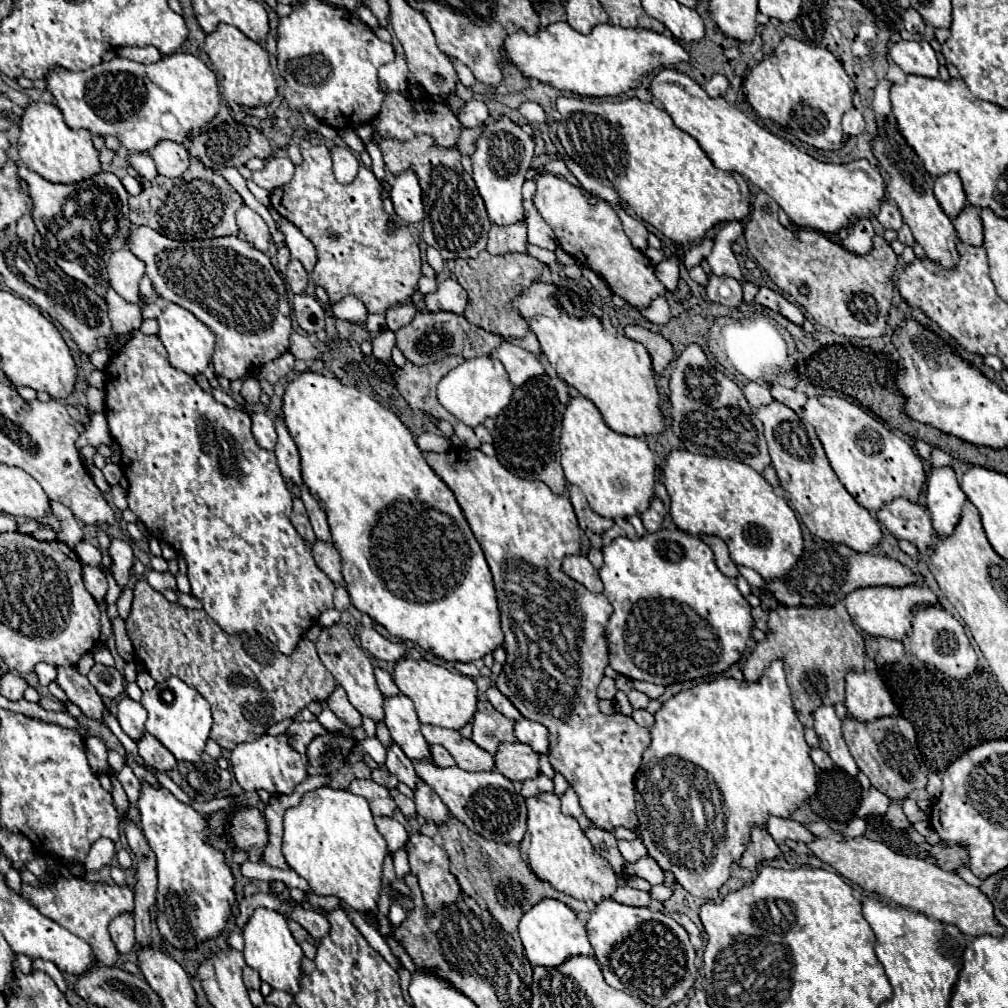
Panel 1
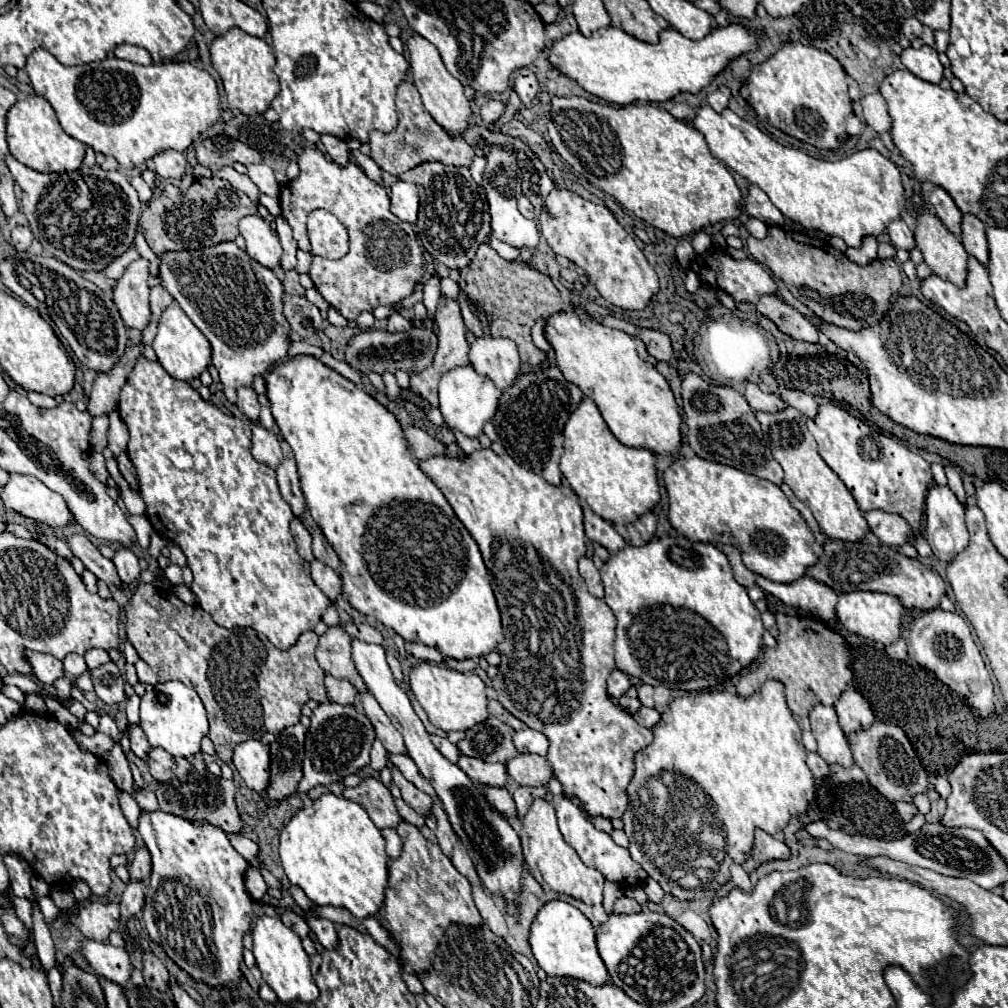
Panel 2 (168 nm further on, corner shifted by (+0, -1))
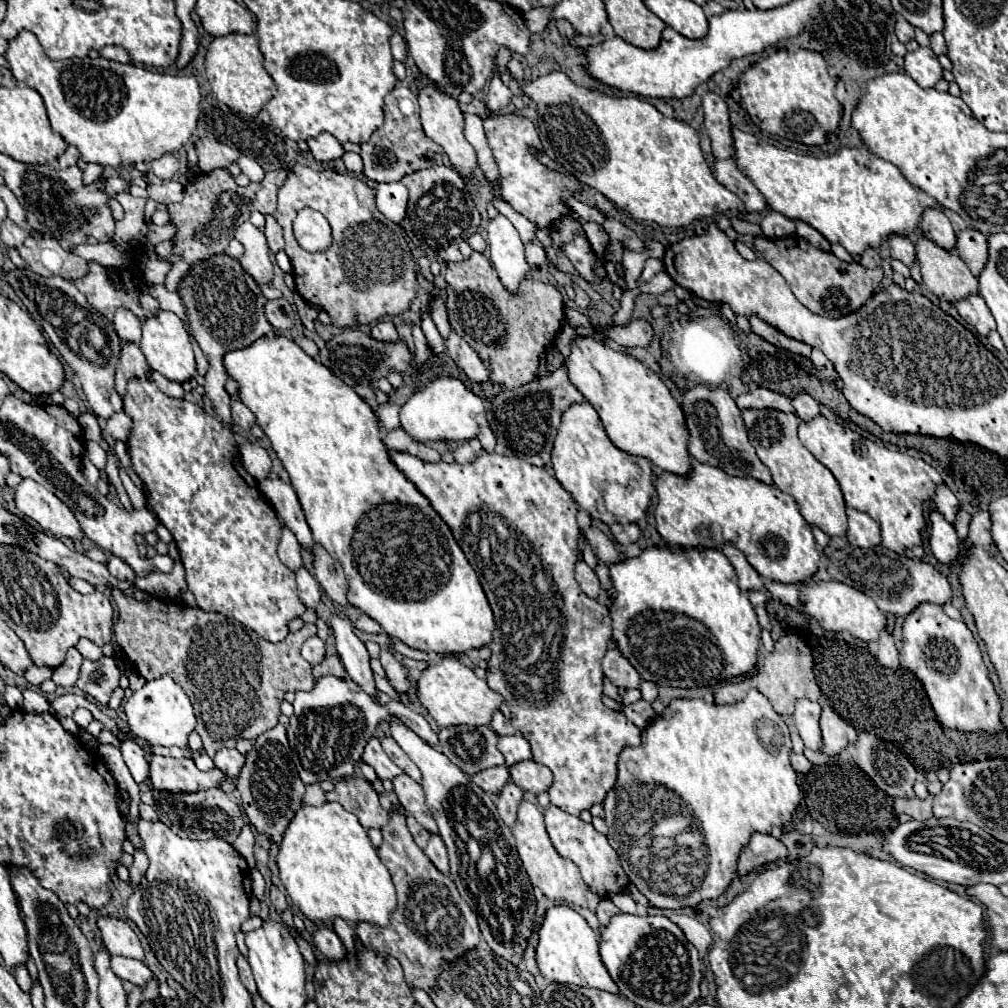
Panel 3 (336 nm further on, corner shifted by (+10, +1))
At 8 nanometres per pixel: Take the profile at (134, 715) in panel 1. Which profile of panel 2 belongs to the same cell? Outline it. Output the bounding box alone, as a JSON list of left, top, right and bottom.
[127,725,149,759]

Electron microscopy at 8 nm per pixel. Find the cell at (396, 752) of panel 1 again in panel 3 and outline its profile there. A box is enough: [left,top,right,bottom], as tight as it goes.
[393,773,437,833]

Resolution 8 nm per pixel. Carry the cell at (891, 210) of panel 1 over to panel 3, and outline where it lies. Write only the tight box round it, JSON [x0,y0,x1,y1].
[889,235,915,267]

